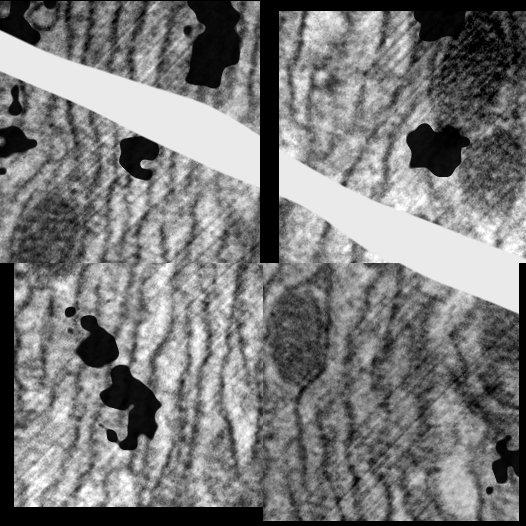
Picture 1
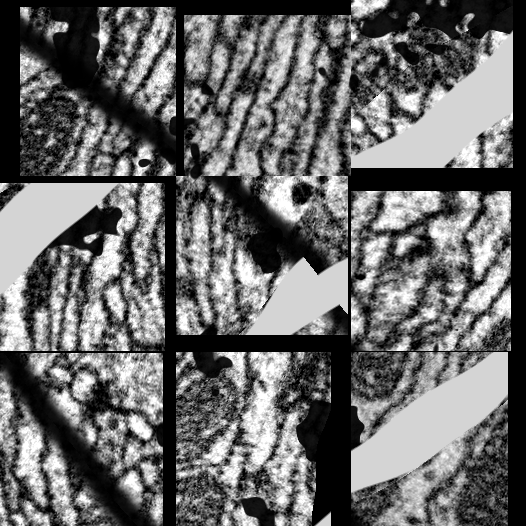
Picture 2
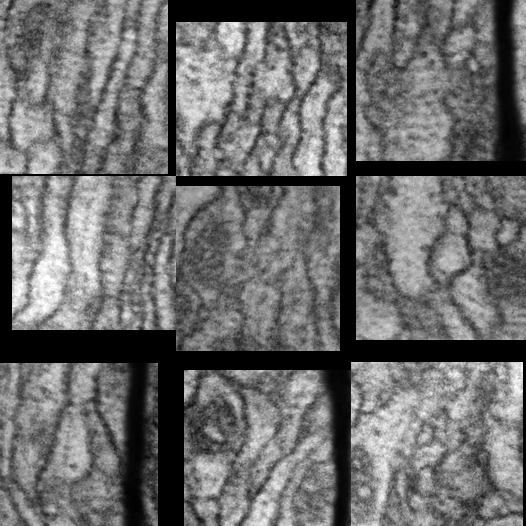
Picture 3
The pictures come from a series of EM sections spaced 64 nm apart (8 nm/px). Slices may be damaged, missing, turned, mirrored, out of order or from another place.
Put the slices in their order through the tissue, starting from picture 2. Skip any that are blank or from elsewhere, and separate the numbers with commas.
2, 1, 3

